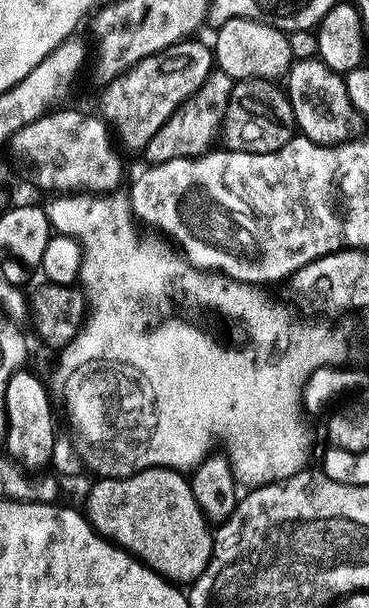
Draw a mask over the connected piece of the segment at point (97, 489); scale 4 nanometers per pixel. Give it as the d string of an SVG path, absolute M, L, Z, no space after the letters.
M144 469L130 477L103 477L94 480L89 489L89 498L83 506L90 525L105 538L142 561L148 569L153 569L160 577L174 583L192 583L207 567L213 554L214 530L205 512L193 494L190 478L175 469Z

